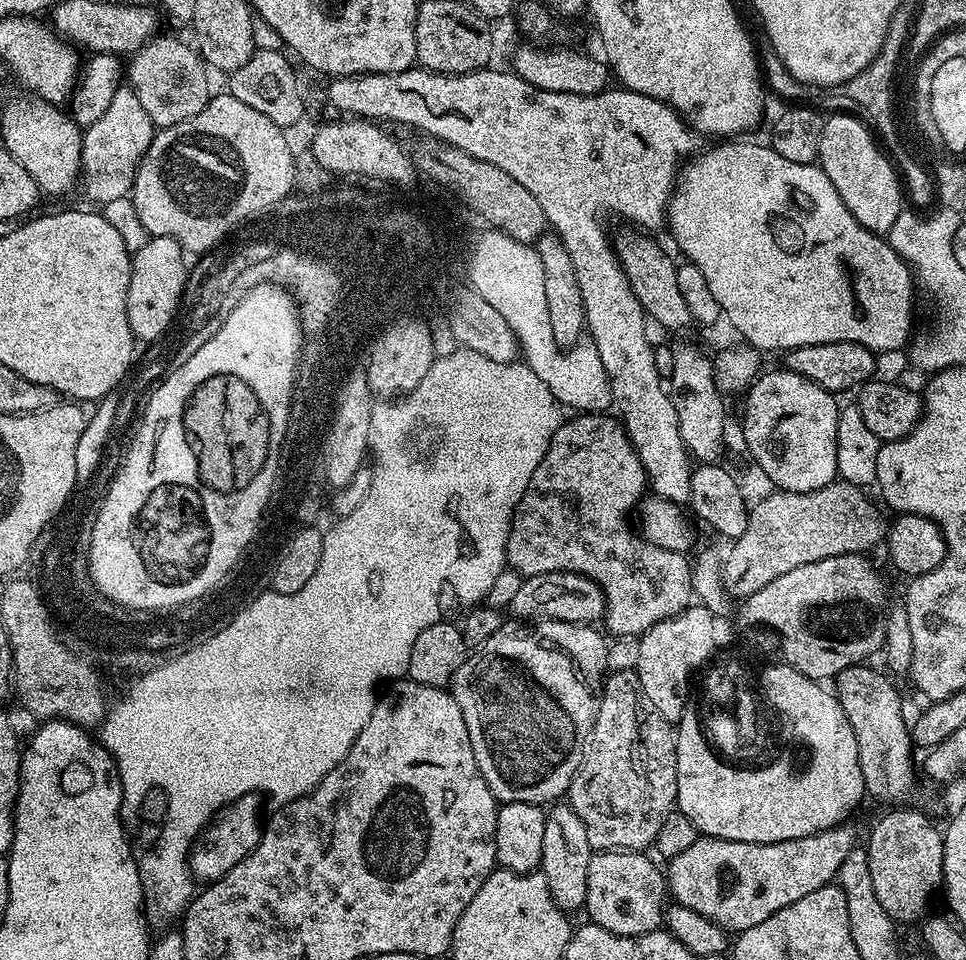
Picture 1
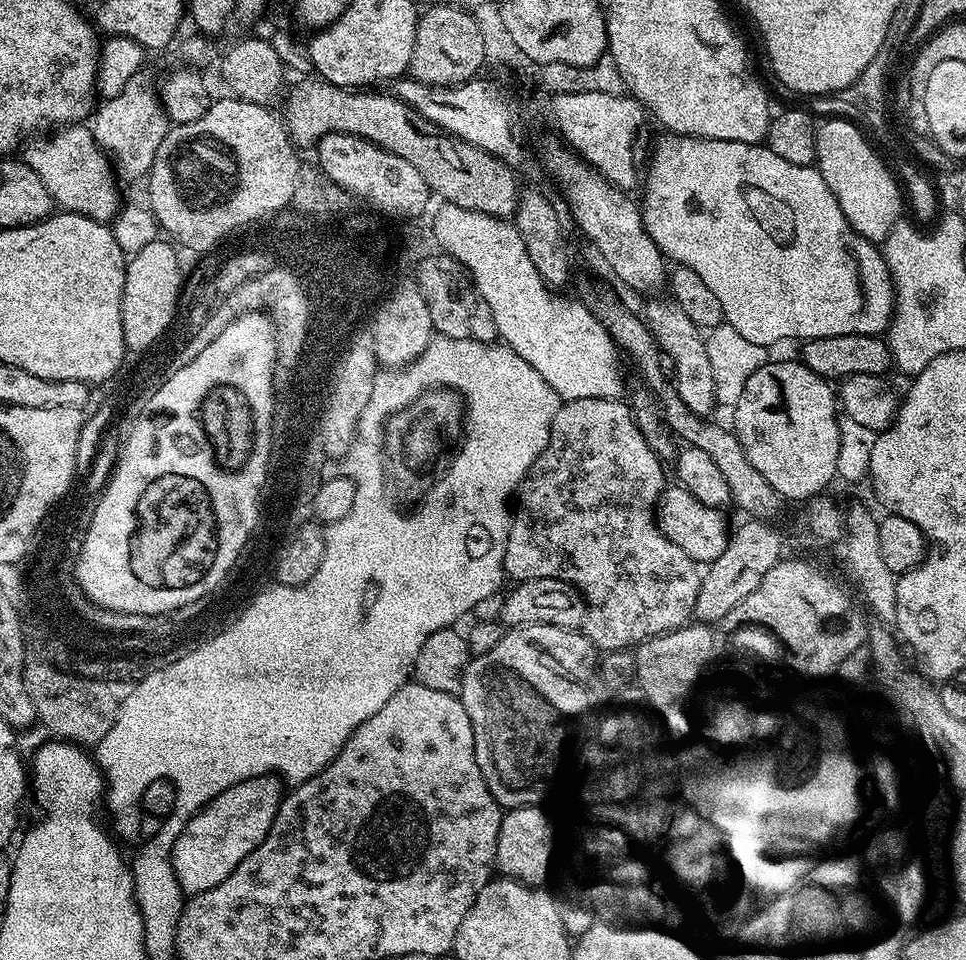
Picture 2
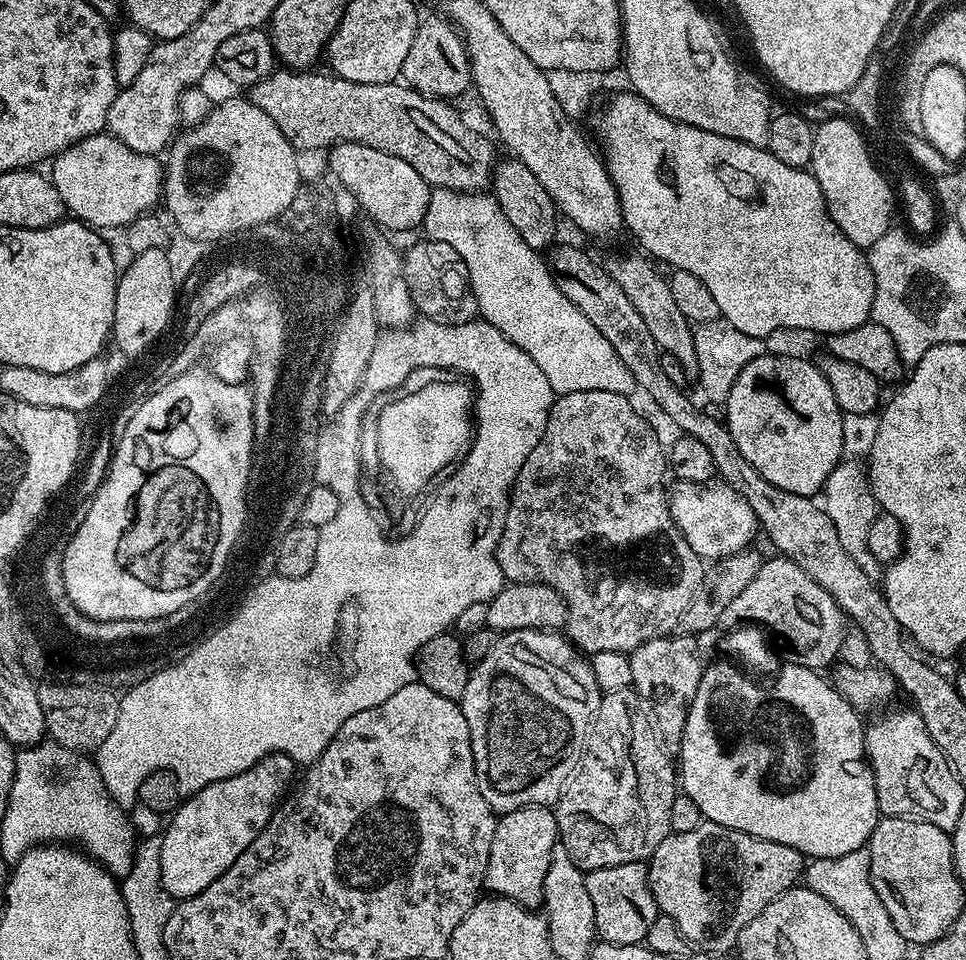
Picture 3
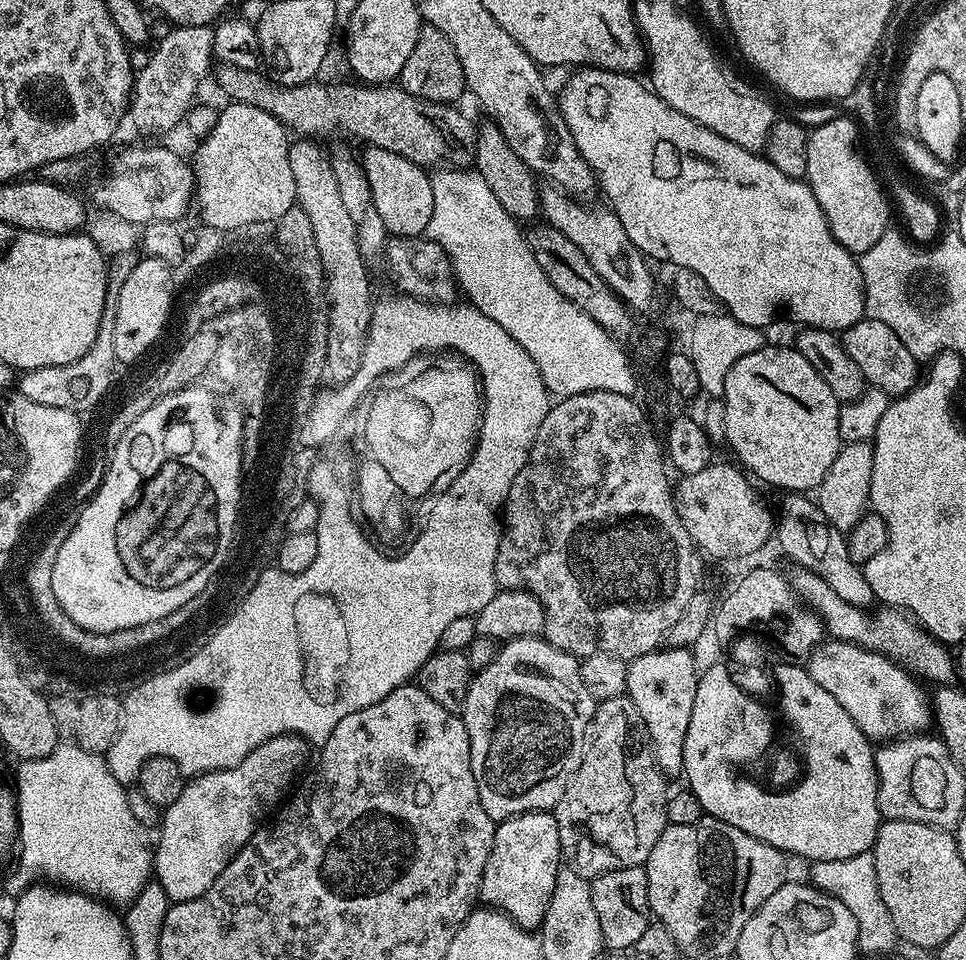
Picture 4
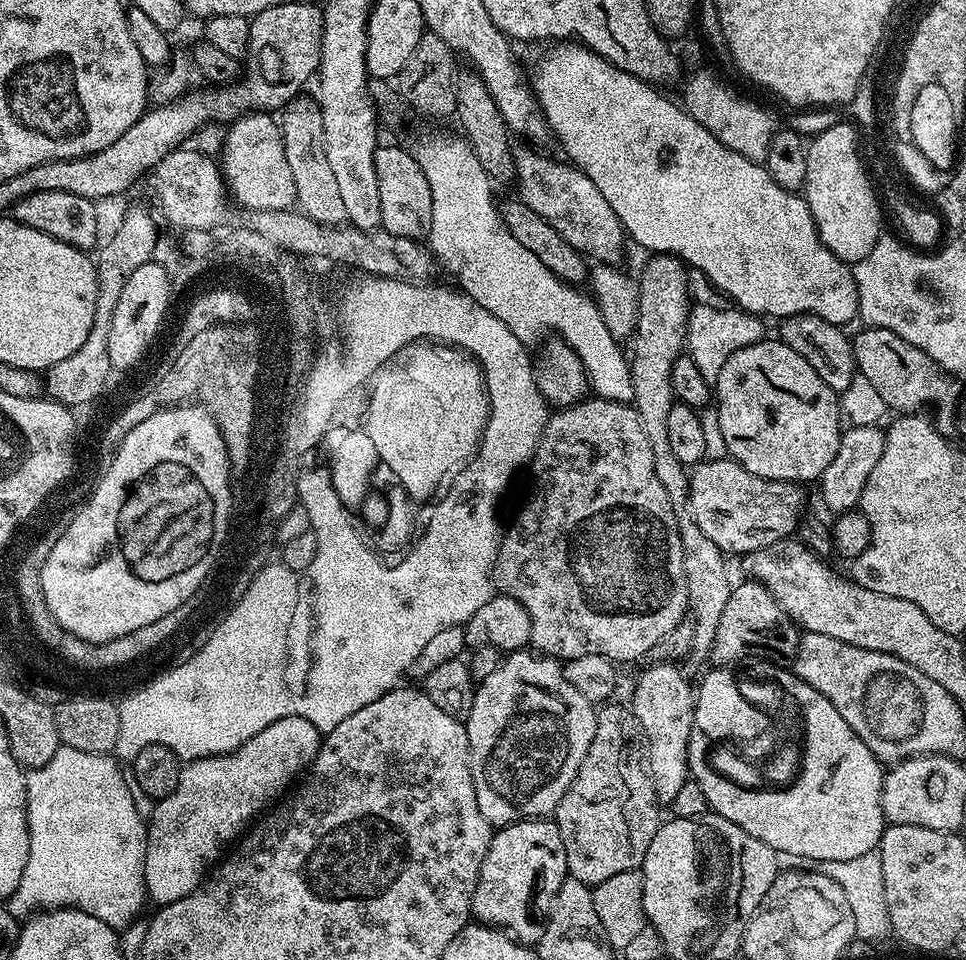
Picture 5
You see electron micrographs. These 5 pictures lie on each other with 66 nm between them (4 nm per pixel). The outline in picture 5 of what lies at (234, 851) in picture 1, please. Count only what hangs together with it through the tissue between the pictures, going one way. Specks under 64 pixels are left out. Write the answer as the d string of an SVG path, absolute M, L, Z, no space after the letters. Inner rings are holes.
M278 718L278 722L270 722L266 730L254 734L233 752L187 761L180 769L178 786L169 796L156 801L154 814L147 821L147 899L163 906L199 888L213 865L225 855L224 847L231 845L246 825L255 821L277 799L275 796L316 759L321 739L322 733L306 718Z

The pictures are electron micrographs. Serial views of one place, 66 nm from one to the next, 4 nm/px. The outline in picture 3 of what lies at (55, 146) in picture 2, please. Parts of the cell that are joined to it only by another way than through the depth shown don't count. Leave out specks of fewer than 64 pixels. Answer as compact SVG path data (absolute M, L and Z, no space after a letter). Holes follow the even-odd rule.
M97 134L82 138L51 161L50 179L62 194L65 209L89 228L120 228L145 213L151 213L162 200L164 166L156 156L130 150L117 136Z

